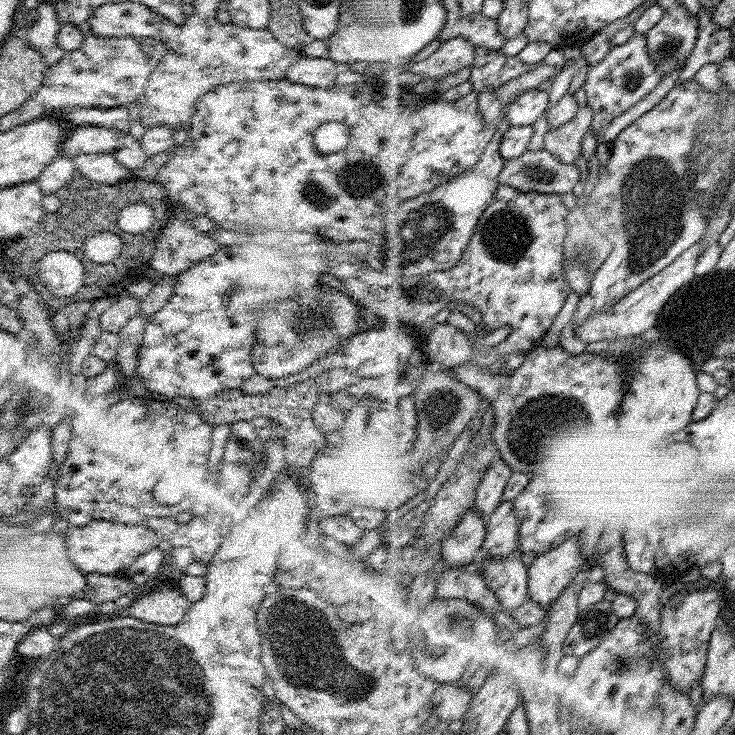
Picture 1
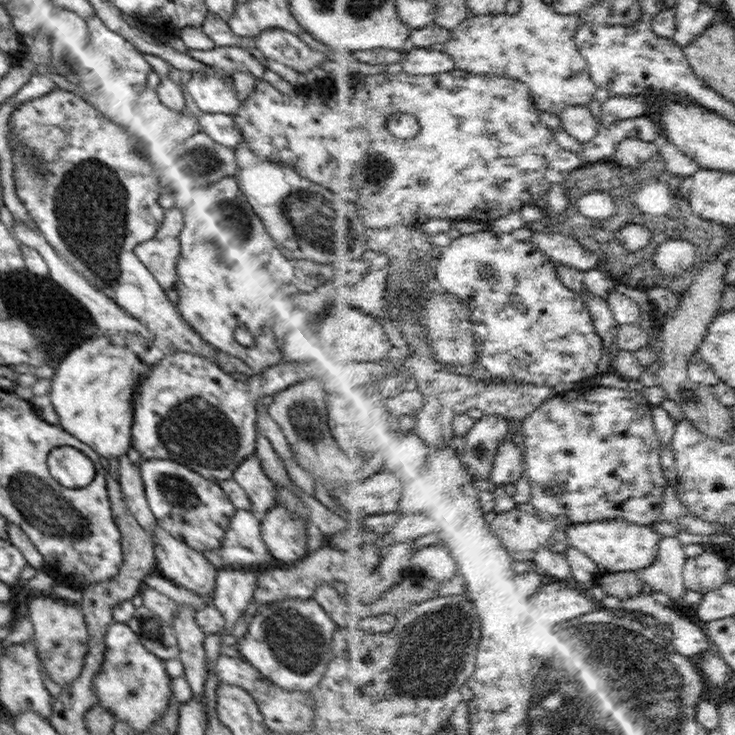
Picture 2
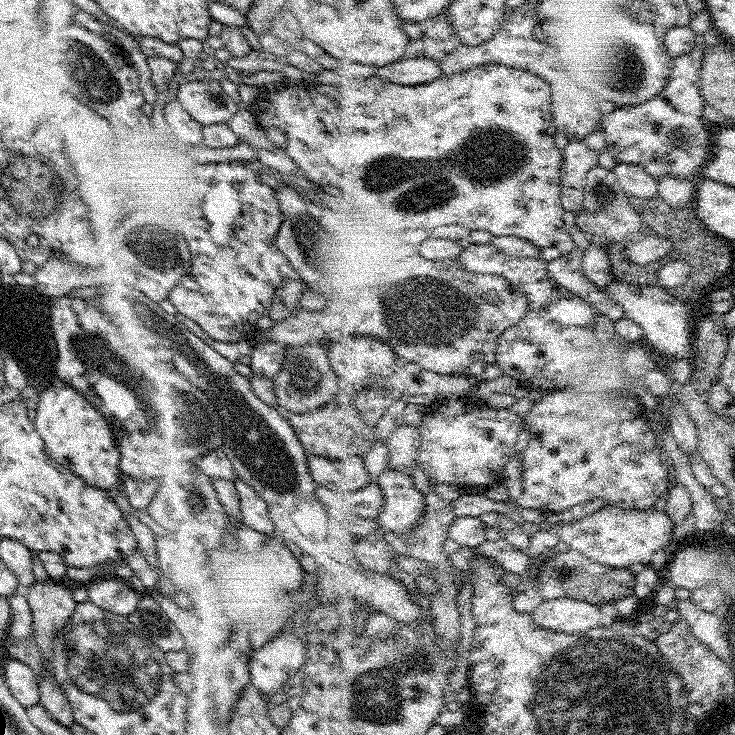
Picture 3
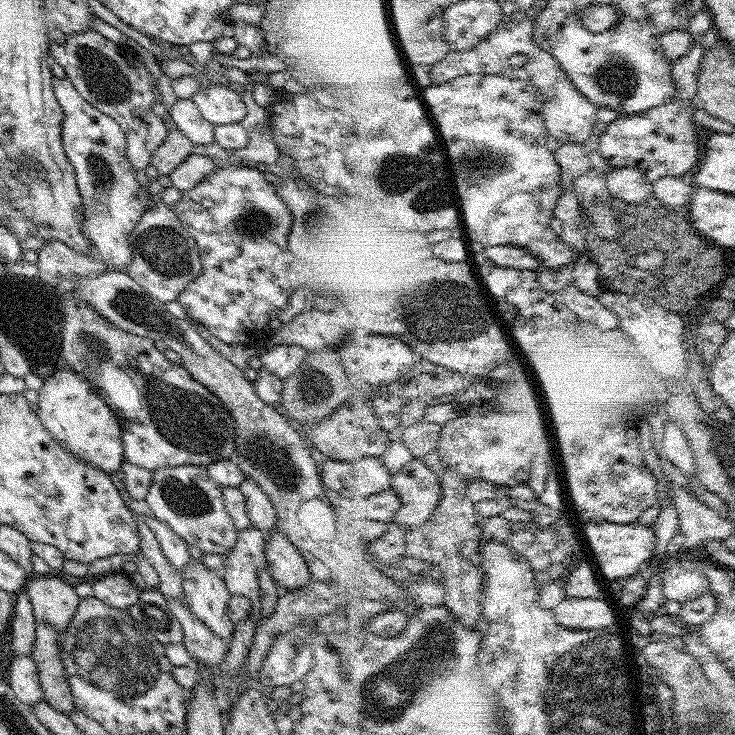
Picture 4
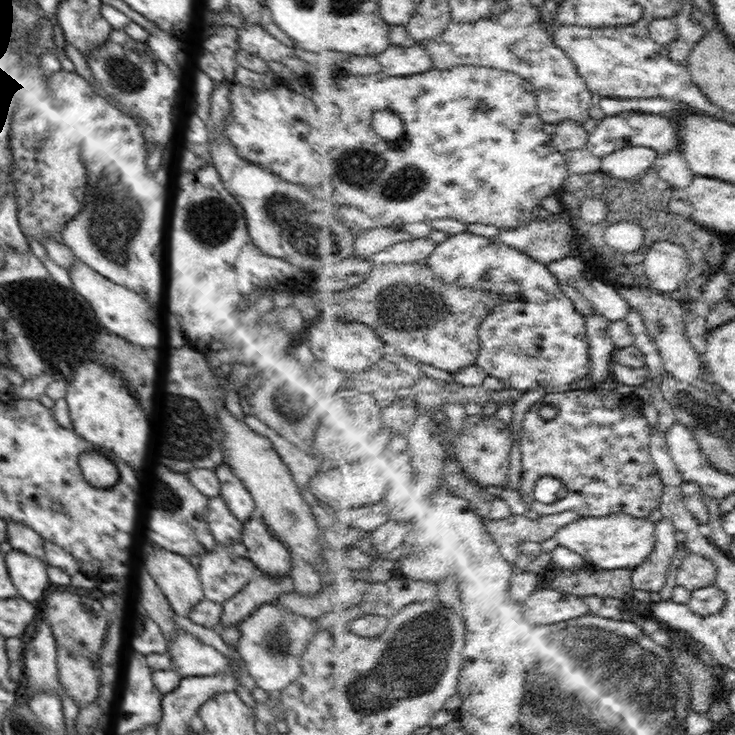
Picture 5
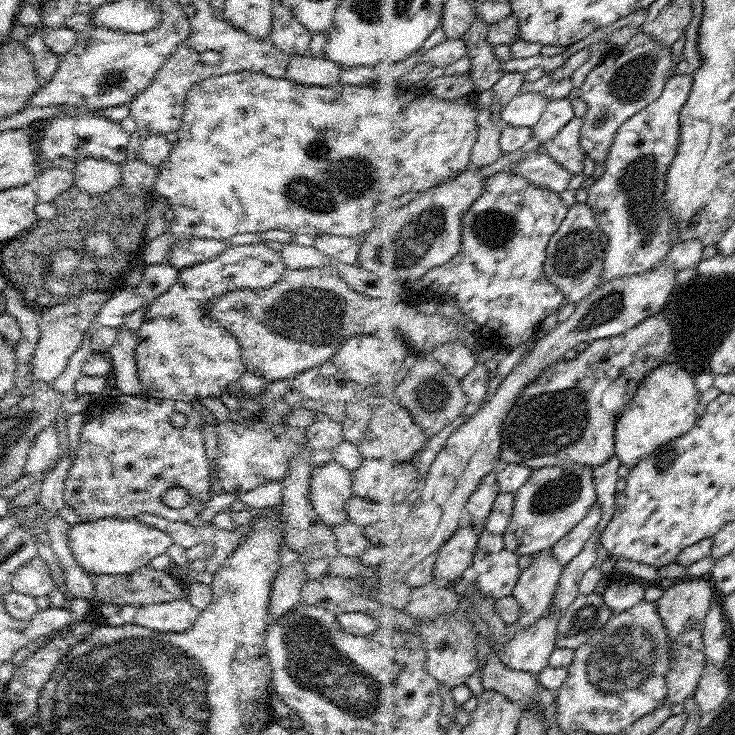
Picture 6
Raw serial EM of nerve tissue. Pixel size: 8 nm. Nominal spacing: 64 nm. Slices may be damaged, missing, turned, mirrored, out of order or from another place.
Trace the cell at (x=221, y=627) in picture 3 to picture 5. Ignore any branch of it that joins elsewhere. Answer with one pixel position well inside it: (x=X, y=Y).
(x=178, y=579)

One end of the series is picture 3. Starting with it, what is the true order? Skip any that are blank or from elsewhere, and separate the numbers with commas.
3, 4, 6, 5, 1, 2

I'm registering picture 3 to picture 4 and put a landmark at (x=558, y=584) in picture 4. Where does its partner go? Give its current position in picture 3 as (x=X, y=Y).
(x=539, y=584)

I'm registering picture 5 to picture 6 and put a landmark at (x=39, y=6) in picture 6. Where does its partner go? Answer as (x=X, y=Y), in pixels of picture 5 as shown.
(x=686, y=0)

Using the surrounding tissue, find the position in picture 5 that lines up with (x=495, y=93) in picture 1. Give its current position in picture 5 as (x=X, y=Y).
(x=212, y=80)

